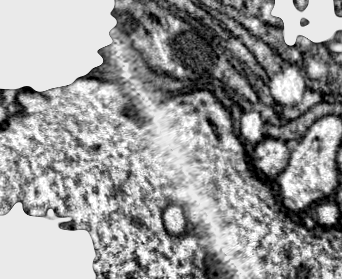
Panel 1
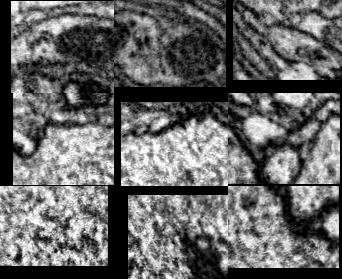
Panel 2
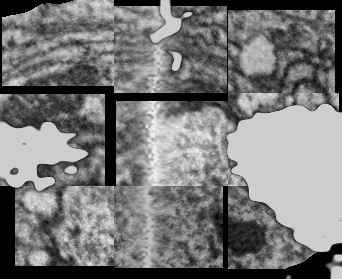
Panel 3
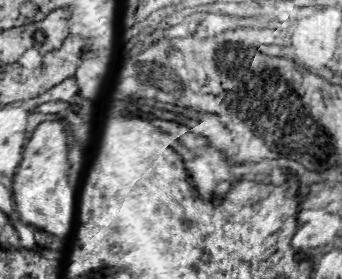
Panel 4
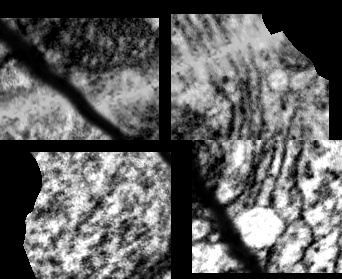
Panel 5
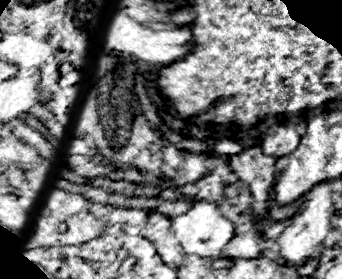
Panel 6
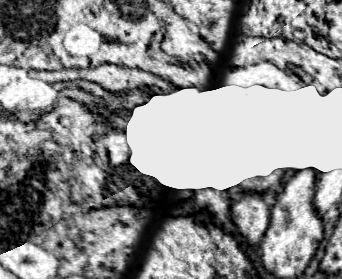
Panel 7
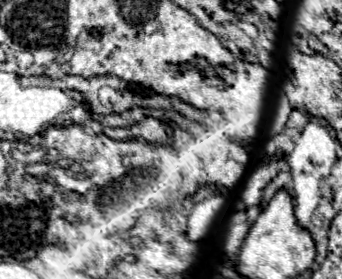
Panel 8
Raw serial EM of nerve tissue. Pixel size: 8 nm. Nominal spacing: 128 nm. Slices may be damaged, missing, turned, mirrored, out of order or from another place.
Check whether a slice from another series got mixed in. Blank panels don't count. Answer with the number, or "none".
none

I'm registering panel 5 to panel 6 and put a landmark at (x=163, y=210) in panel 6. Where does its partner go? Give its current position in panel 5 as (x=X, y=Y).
(x=259, y=184)

